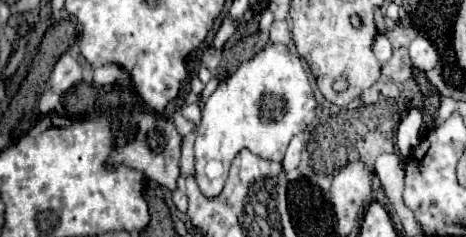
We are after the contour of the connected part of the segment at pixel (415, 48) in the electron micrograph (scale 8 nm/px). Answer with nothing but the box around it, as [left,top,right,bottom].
[410,36,440,70]

